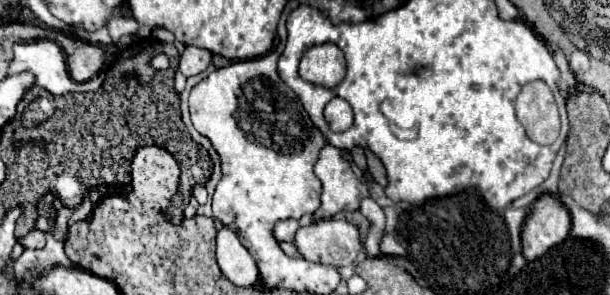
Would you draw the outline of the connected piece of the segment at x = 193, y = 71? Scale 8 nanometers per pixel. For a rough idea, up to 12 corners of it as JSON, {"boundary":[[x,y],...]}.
{"boundary":[[187,46],[179,72],[189,78],[205,72],[211,52]]}

